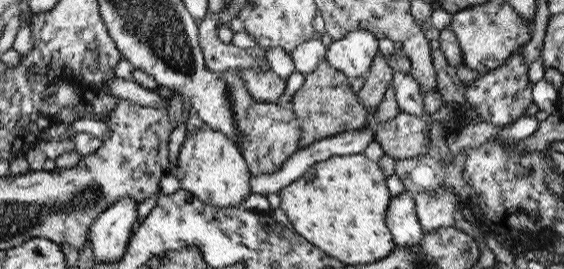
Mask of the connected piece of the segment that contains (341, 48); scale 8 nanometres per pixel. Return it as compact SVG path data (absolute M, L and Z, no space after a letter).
M367 30L348 33L342 40L333 41L326 49L325 61L345 73L350 83L357 77L367 78L367 71L379 55L378 39Z

